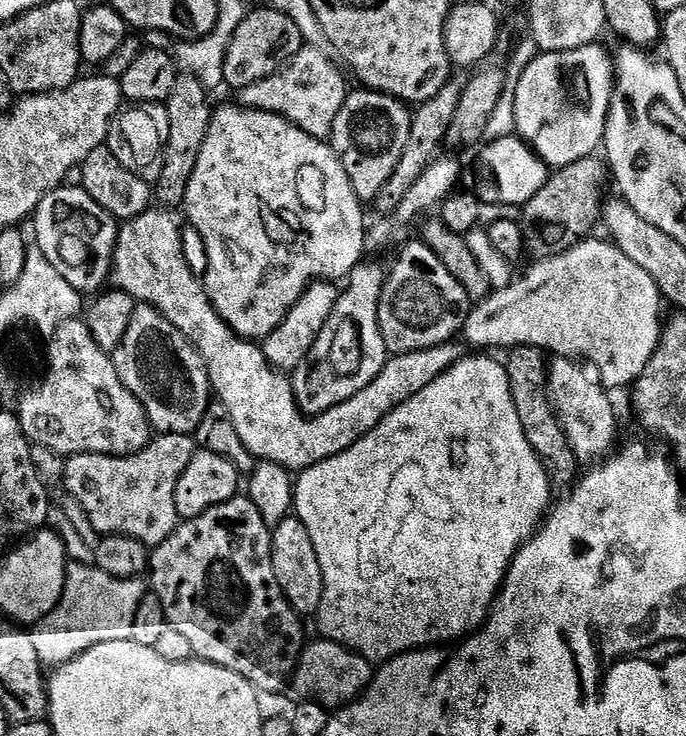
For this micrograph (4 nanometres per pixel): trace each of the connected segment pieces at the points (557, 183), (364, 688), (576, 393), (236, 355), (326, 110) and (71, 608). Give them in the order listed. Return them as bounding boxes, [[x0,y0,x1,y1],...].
[[522,155,610,254],[290,638,374,710],[548,357,618,462],[111,210,465,470],[239,46,350,137],[32,563,146,667]]

